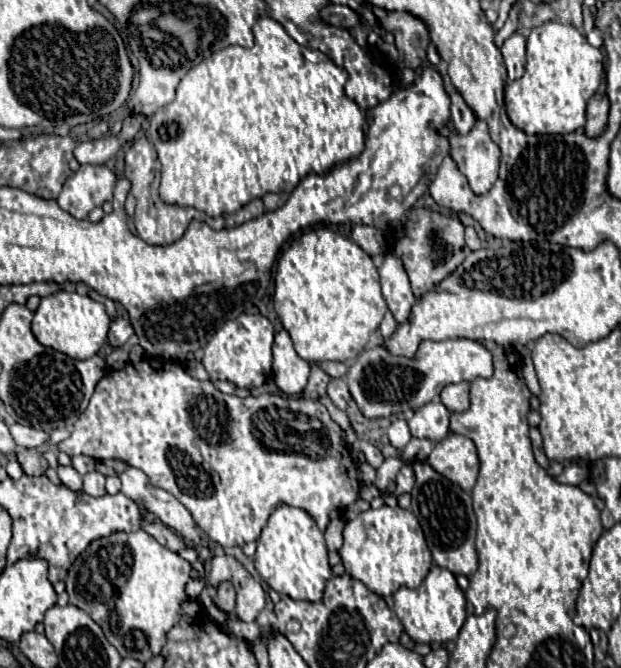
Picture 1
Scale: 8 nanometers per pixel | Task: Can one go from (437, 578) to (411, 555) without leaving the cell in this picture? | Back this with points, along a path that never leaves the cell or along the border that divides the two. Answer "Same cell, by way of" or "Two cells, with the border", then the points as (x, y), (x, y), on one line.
Two cells, with the border (393, 595), (400, 587), (419, 589), (422, 586), (423, 580), (428, 576), (433, 564)

